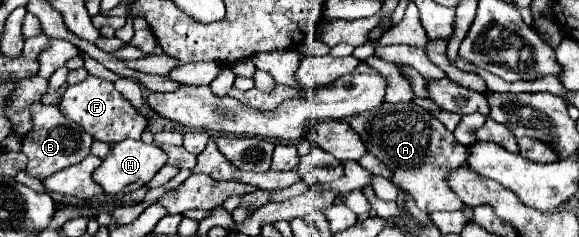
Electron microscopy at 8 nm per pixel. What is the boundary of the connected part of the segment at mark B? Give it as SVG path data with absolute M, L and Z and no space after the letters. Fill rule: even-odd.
M33 102L31 114L33 114L33 128L23 138L23 152L29 158L29 164L27 164L27 170L25 170L27 174L43 180L45 176L51 176L53 172L57 172L65 166L73 166L73 164L81 162L89 154L93 138L79 124L67 120L57 106Z

